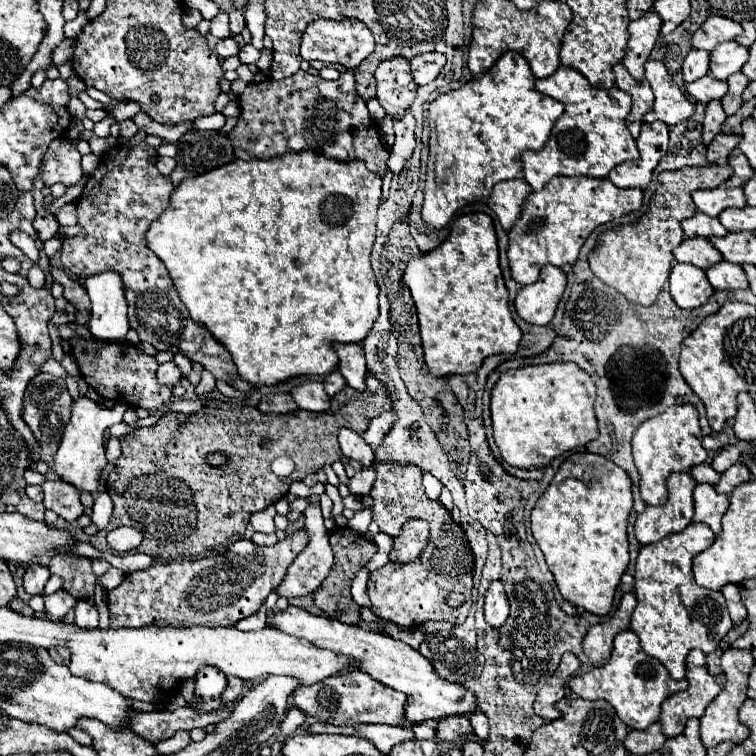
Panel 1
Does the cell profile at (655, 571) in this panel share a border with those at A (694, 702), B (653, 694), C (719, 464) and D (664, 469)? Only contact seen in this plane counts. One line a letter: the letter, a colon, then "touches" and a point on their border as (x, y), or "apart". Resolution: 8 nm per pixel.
A: touches (686, 656)
B: touches (654, 657)
C: apart
D: apart

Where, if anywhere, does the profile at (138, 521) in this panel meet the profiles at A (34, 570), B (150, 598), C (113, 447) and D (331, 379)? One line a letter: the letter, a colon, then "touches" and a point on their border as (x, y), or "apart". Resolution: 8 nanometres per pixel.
A: apart
B: touches (165, 562)
C: touches (121, 450)
D: touches (338, 392)

